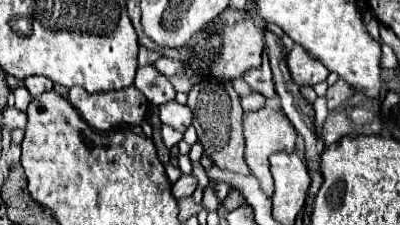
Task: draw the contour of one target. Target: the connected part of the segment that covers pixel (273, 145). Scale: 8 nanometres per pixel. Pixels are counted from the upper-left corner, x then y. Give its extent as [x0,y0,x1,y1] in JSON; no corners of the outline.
[243,107,297,199]

